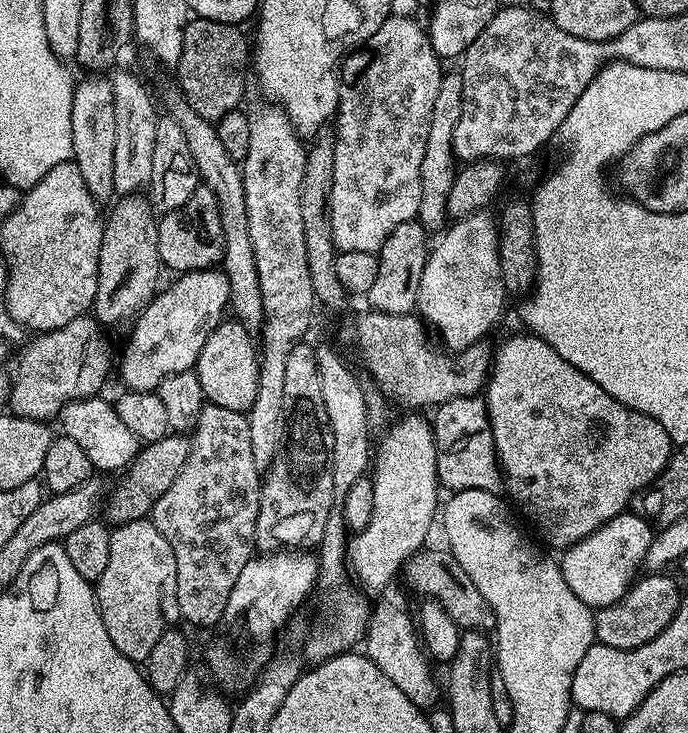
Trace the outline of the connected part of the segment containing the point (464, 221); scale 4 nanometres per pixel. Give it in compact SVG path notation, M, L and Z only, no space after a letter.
M487 211L475 212L455 221L453 228L449 227L439 237L441 240L431 245L418 282L416 312L425 325L440 331L443 347L452 348L448 350L453 353L481 343L504 312L506 293L500 265L500 229L497 221L488 215Z

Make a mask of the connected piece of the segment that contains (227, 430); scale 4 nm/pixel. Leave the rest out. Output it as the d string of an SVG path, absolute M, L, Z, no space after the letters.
M205 403L200 408L200 416L190 439L192 449L186 458L186 466L182 466L182 474L178 474L178 478L174 478L170 490L166 490L166 494L162 494L162 498L158 498L158 502L151 510L150 519L154 526L158 526L162 538L166 538L166 542L170 542L170 550L174 550L174 562L178 566L178 610L180 611L180 620L183 623L193 624L196 628L212 628L216 623L221 623L224 620L224 611L226 610L226 602L230 598L230 590L234 590L234 582L238 582L238 574L242 574L242 566L246 566L246 562L253 559L254 551L252 552L252 548L257 547L256 519L258 518L258 506L260 505L262 470L258 466L254 466L254 453L252 453L250 447L250 426L248 425L248 417L243 412L226 410L222 406Z

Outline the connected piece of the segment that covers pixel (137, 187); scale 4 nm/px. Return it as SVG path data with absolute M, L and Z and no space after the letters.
M115 72L110 76L114 86L114 186L117 193L136 194L147 185L150 166L154 166L158 104L152 101L151 94L134 73Z

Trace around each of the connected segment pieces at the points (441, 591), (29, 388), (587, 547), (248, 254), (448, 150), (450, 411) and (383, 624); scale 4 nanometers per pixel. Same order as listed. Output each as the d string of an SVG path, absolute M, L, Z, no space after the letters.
M443 547L442 549L431 548L421 550L411 556L402 569L402 580L404 576L405 582L420 595L420 598L438 601L442 610L446 610L446 614L454 618L454 622L461 630L495 629L496 615L490 610L486 598L482 598L478 586L474 586L470 574L462 570L462 566L453 558L451 551Z
M85 314L66 322L66 326L56 328L53 332L33 335L23 345L20 357L16 360L16 373L11 373L11 391L6 401L11 415L42 420L45 422L59 417L60 411L72 400L84 400L87 396L97 395L108 376L108 344L104 341L101 325L91 315Z
M623 512L613 520L582 538L563 553L559 561L566 586L595 610L612 605L631 588L652 542L654 528L649 521L633 512Z
M172 86L164 92L162 108L167 115L182 126L182 134L186 134L186 146L190 146L190 154L194 154L196 172L200 175L203 187L214 190L214 198L218 198L218 210L222 214L222 230L224 231L224 258L222 270L230 282L230 312L249 332L259 333L264 322L262 310L262 286L258 286L258 266L254 262L254 246L250 246L250 230L246 222L246 194L244 193L244 174L241 165L226 154L222 141L218 139L215 123L202 118L194 112L179 87Z
M445 71L441 75L438 94L434 98L434 111L430 114L426 154L422 154L422 202L418 219L421 226L432 234L439 233L445 227L444 220L449 219L446 200L450 198L450 188L454 186L458 171L458 161L454 154L454 126L458 126L458 118L462 118L462 78L459 71Z
M479 395L474 396L459 396L454 398L450 402L439 405L435 409L436 417L431 417L430 423L432 426L432 433L436 439L436 479L449 493L461 492L462 490L486 490L487 492L495 492L497 494L505 491L504 486L504 473L500 470L500 459L496 457L496 447L494 446L494 434L492 433L492 427L488 421L488 405L484 403L483 399Z
M384 602L377 607L375 605L368 617L365 646L364 652L368 659L382 670L382 674L385 674L410 702L414 702L421 710L429 709L437 703L431 663L423 650L415 621L413 617L411 620L406 611L392 602Z

